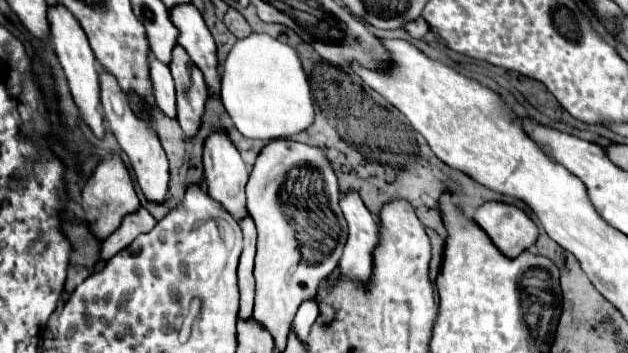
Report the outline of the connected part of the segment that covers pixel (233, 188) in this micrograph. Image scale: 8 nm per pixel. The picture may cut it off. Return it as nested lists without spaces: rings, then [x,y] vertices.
[[[212,133],[204,145],[204,175],[206,175],[206,185],[208,185],[208,195],[218,201],[226,213],[230,213],[238,223],[246,217],[250,217],[246,209],[246,195],[244,187],[248,181],[248,171],[246,165],[236,151],[236,147],[230,143],[226,133]]]

